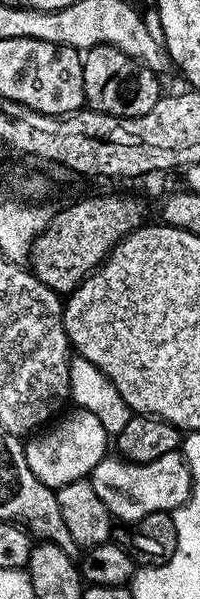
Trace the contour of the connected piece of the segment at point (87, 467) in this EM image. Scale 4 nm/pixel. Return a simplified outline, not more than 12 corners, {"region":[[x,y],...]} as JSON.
{"region":[[73,409],[25,443],[54,489],[92,476],[111,443],[95,413]]}

